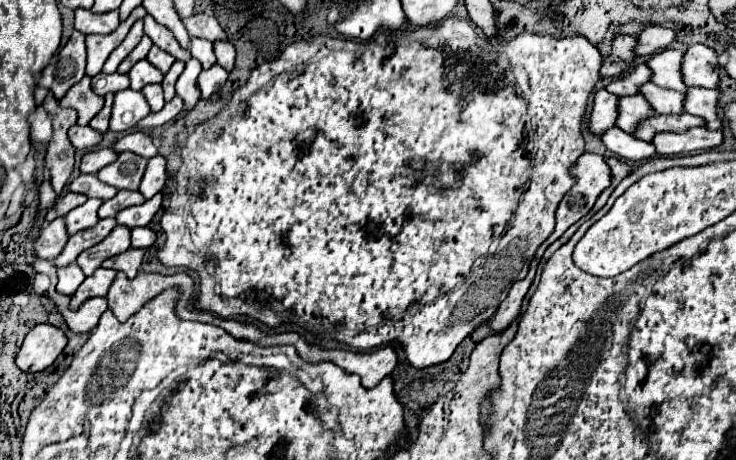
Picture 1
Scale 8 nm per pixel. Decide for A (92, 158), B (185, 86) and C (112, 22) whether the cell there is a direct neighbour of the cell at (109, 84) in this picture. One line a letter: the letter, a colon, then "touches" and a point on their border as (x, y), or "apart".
A: apart
B: apart
C: apart

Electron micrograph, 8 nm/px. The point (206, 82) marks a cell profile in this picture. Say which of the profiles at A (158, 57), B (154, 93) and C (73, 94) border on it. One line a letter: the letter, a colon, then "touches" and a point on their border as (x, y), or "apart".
A: apart
B: apart
C: apart

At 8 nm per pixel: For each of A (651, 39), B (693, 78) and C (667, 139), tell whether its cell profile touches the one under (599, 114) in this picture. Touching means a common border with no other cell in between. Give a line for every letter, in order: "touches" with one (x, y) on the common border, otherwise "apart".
A: apart
B: apart
C: apart

